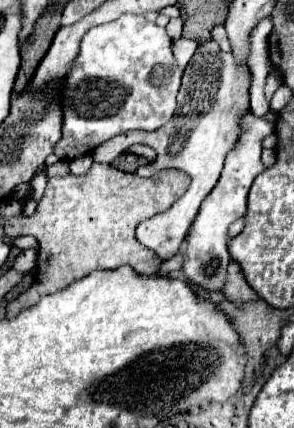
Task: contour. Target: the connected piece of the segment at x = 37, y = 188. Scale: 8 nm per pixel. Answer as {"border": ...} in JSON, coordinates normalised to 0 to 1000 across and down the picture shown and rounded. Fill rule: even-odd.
{"border":[[[153,400],[146,404],[126,404],[112,418],[105,418],[105,432],[112,432],[112,465],[133,470],[146,460],[146,446],[153,446],[153,432],[160,432],[160,418],[153,418]]]}

